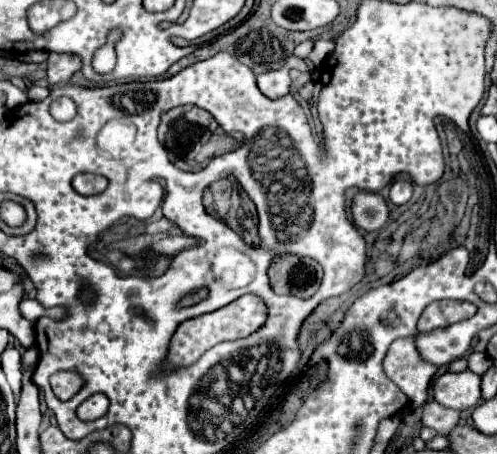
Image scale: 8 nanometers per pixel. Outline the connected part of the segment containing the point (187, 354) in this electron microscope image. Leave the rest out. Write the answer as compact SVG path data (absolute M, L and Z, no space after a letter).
M243 295L235 303L229 303L227 307L221 307L221 309L217 309L213 313L199 315L199 317L193 317L193 319L181 323L179 329L175 331L173 339L171 339L167 363L173 365L173 367L191 365L191 363L197 361L197 357L201 357L213 345L223 343L223 341L235 341L235 339L249 337L259 327L263 327L265 321L267 321L267 307L265 307L263 299L257 297L257 295Z

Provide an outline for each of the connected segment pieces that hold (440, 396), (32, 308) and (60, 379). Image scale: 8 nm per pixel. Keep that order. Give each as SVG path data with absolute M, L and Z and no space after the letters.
M473 371L445 373L433 385L435 401L451 409L469 409L475 407L481 399L481 377Z
M21 299L19 313L29 321L37 321L41 315L47 315L47 309L41 303L37 303L35 299Z
M60 371L54 374L54 393L62 401L69 401L73 395L81 391L81 387L83 379L75 371Z

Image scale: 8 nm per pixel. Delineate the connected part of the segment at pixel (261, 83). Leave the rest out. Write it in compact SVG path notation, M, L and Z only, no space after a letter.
M285 67L285 69L279 69L279 71L267 71L267 73L259 75L257 77L257 87L269 99L279 99L279 97L287 95L289 87L291 87L289 69Z

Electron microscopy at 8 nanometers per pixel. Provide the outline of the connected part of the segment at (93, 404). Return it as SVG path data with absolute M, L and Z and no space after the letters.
M101 393L91 395L85 403L81 403L79 411L79 419L91 419L91 417L101 417L105 411L101 409L101 403L107 403L107 397Z

